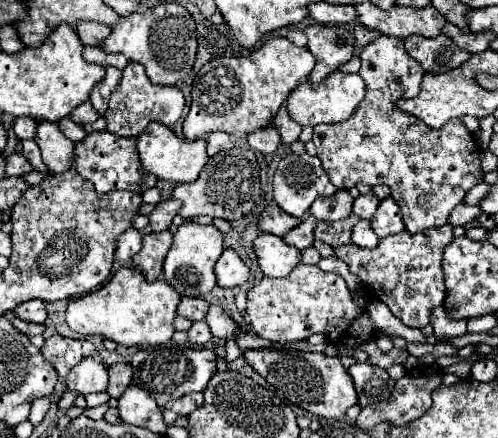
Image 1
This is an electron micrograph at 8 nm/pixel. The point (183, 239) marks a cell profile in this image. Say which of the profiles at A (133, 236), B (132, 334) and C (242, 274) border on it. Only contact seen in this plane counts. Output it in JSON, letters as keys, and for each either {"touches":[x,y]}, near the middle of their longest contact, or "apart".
{"A":"apart","B":{"touches":[172,286]},"C":{"touches":[214,269]}}

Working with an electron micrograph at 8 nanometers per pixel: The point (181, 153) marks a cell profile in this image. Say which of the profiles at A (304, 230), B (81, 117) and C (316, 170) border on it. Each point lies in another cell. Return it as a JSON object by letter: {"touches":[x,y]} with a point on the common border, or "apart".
{"A":"apart","B":"apart","C":"apart"}

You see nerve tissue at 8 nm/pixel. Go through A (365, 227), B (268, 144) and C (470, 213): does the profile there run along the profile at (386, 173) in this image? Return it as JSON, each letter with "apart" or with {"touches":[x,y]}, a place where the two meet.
{"A":"apart","B":"apart","C":{"touches":[452,209]}}

